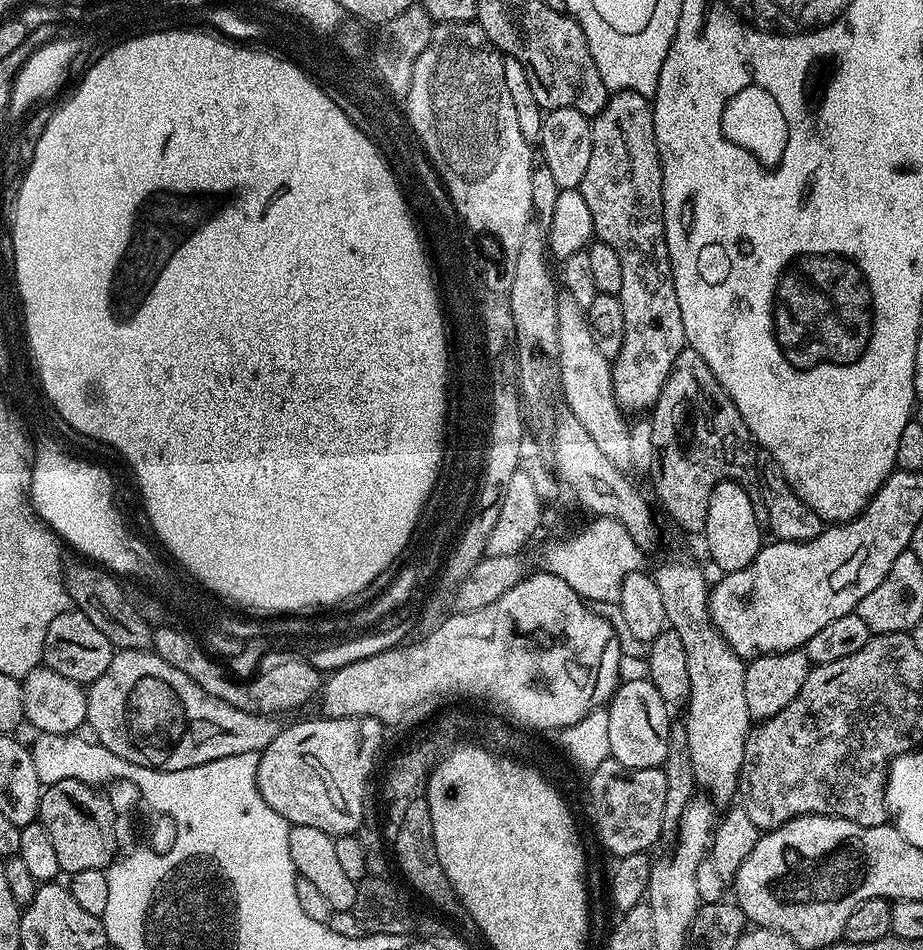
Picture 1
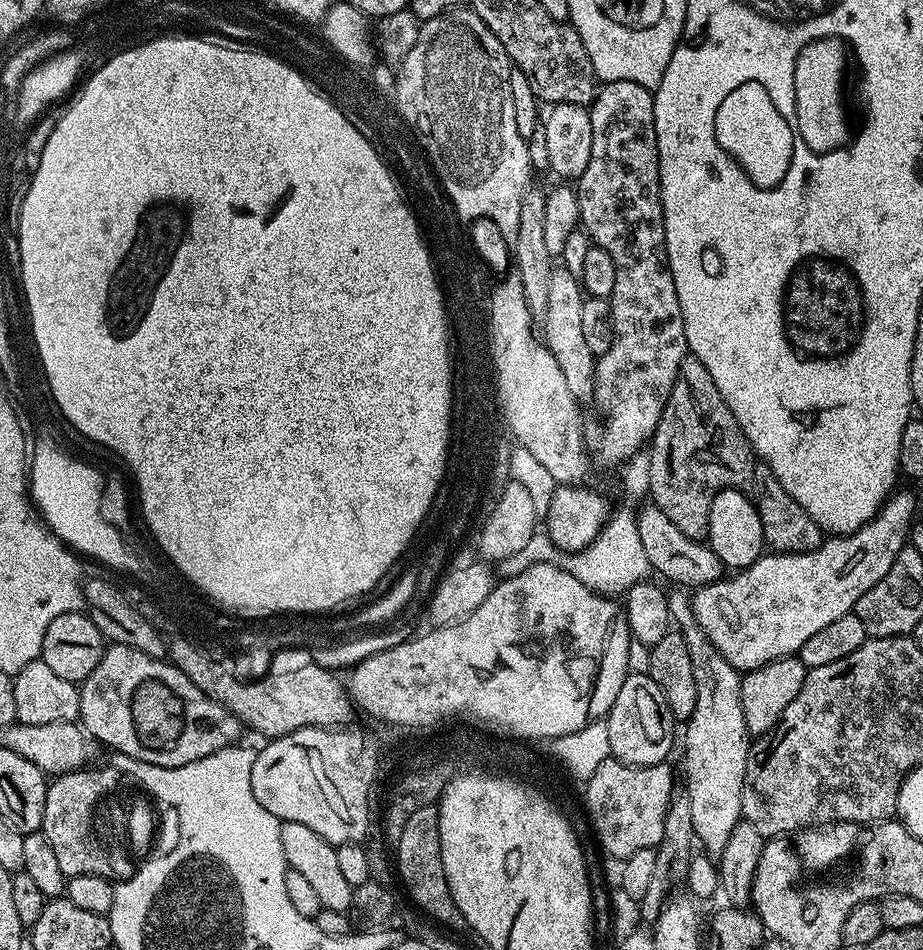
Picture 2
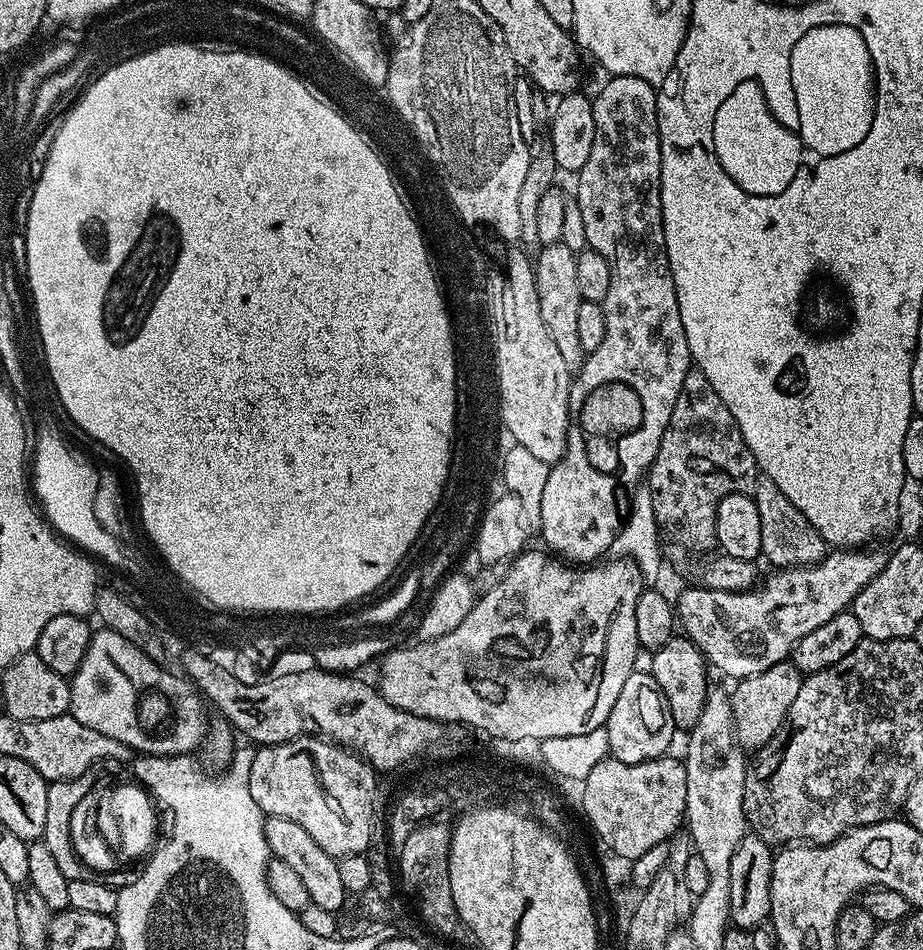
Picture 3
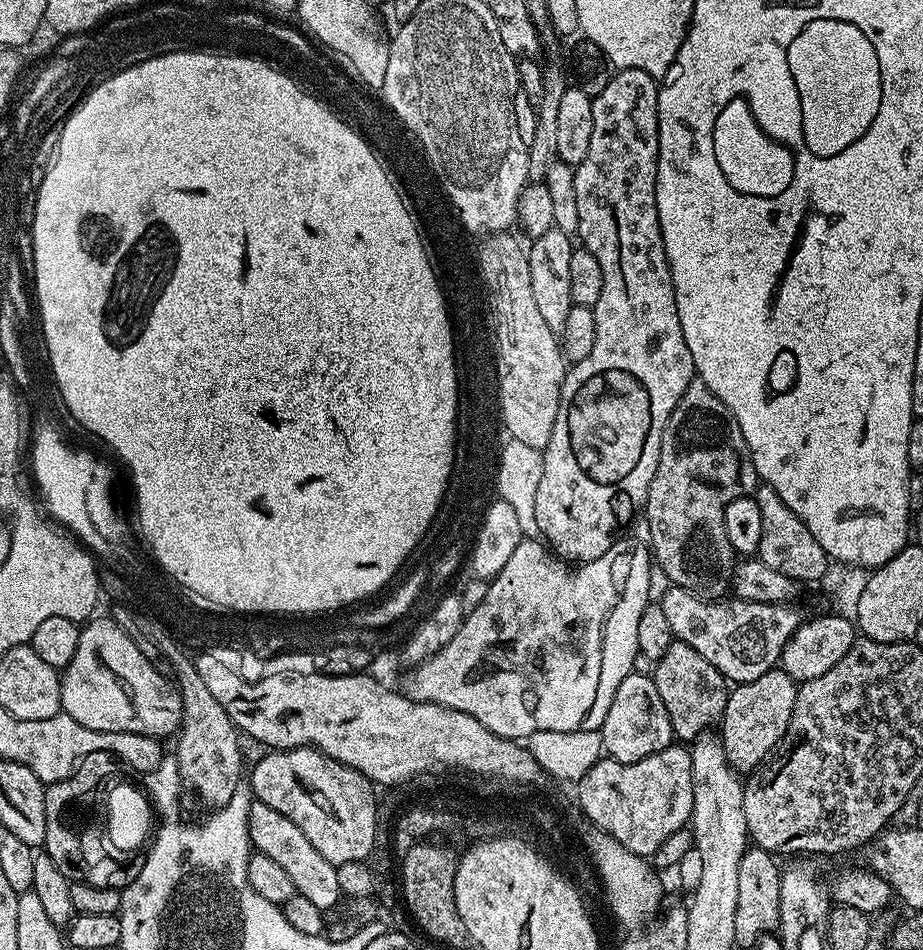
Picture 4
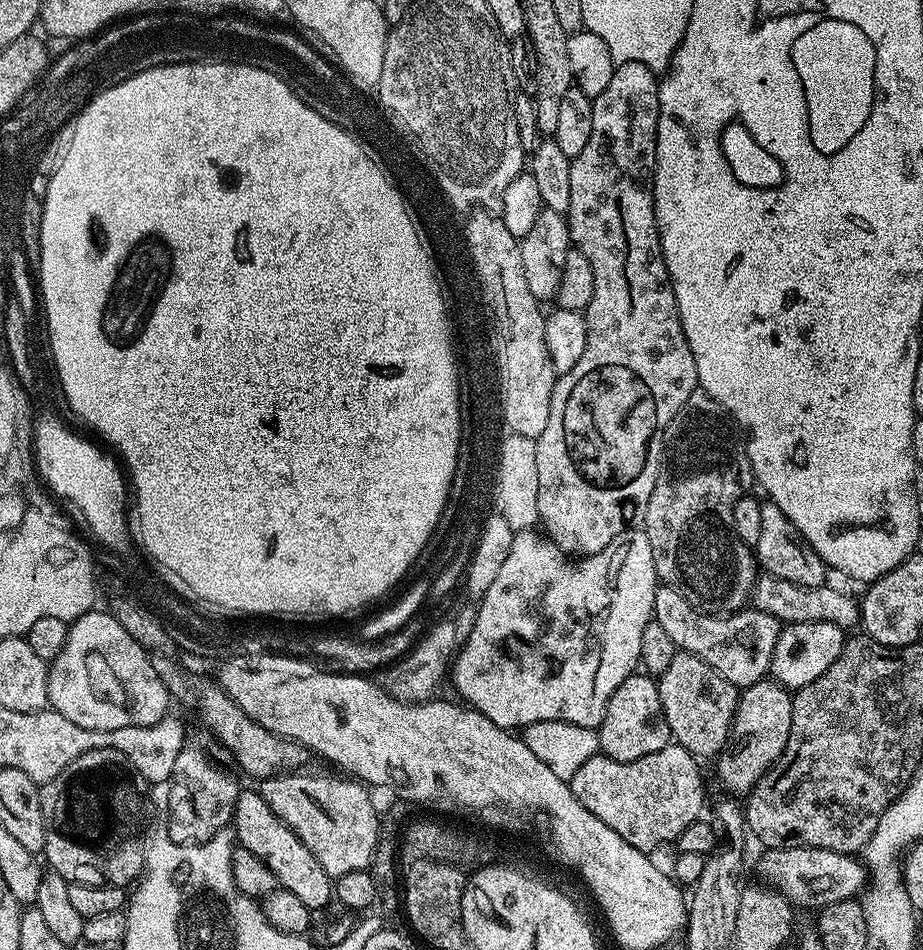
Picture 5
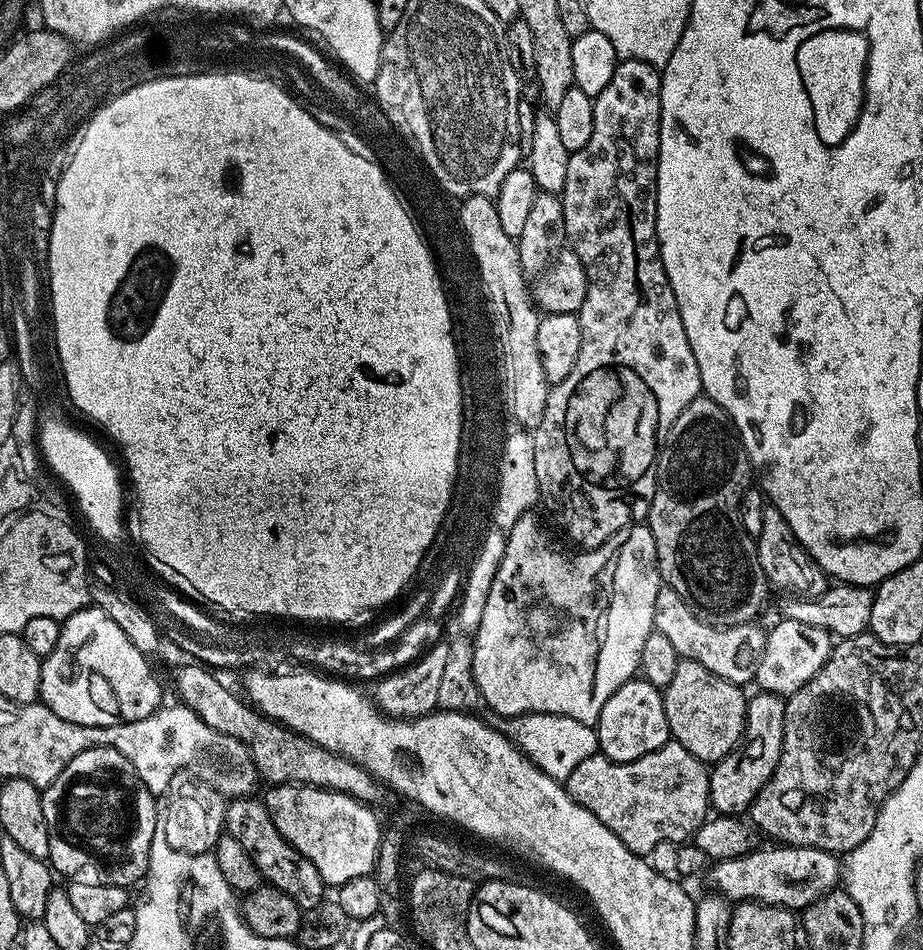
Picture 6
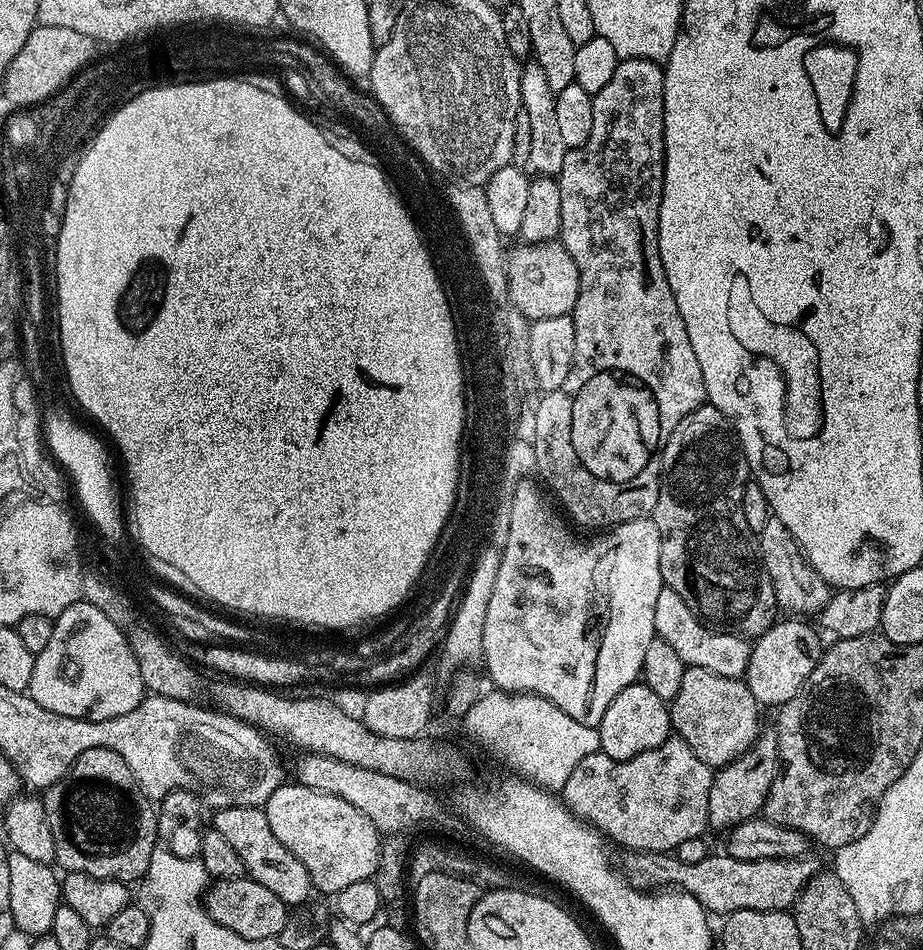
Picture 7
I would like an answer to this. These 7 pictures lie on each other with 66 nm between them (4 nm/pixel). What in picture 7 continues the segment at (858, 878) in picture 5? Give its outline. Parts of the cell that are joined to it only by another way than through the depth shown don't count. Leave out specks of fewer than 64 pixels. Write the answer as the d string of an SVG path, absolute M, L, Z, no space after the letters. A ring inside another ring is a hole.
M633 852L623 853L624 857L618 861L628 881L638 888L645 890L664 890L671 886L673 889L689 892L709 913L727 914L738 910L762 910L763 912L783 912L791 909L800 897L803 888L818 874L818 867L812 861L811 855L798 858L766 858L765 860L739 860L727 854L710 854L702 858L702 862L683 864L675 855L663 852Z

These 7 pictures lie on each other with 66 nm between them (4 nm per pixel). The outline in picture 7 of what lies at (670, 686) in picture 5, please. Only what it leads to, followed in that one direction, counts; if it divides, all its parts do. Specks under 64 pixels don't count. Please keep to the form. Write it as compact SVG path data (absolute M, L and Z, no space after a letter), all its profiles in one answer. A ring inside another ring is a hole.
M685 667L682 674L682 688L670 702L670 711L673 733L684 740L686 746L690 746L690 750L694 750L694 754L698 754L698 758L702 758L702 762L706 762L713 770L719 770L734 758L738 758L756 741L762 731L761 705L756 703L754 694L750 694L748 685L743 679L722 678L722 674L710 674L710 670L701 668Z

